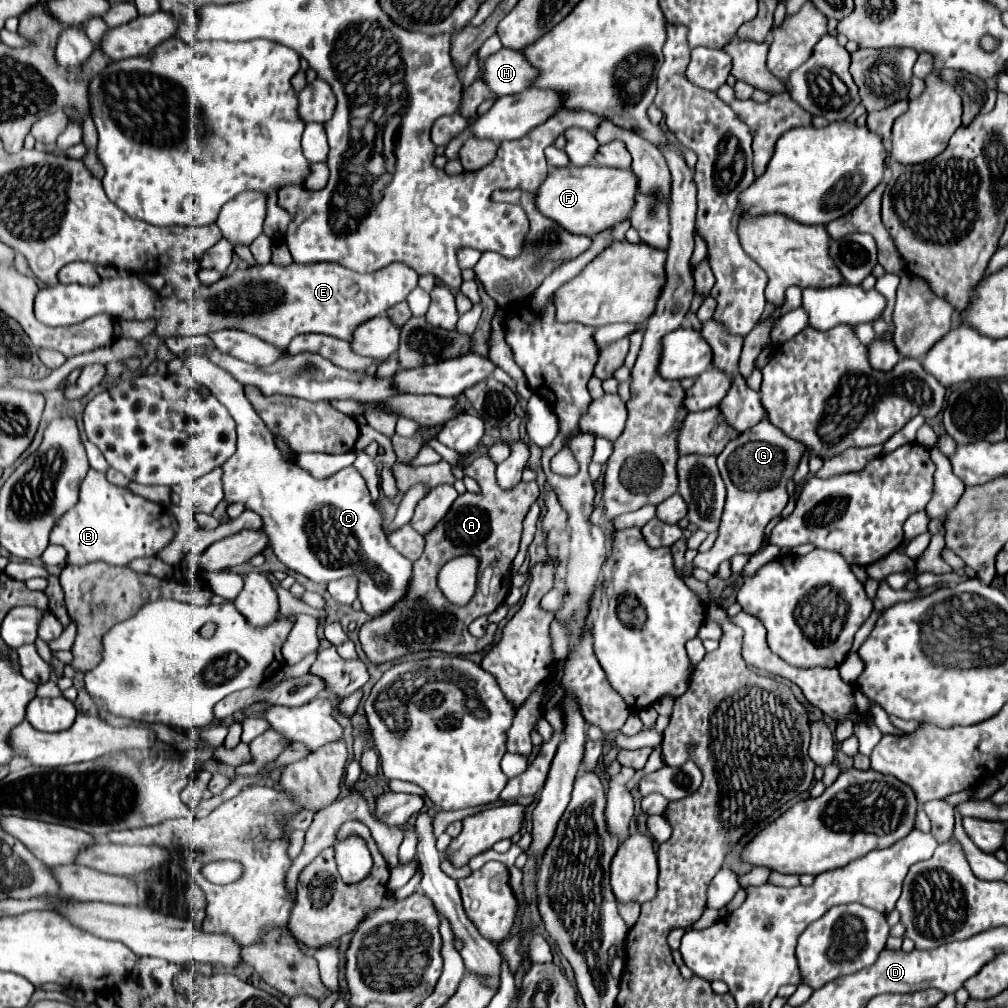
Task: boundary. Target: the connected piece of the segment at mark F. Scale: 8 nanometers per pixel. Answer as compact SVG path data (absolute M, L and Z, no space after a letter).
M568 164L564 168L550 168L548 176L536 190L534 202L540 214L554 220L564 230L582 236L594 236L630 216L636 186L638 180L630 170L602 168L592 164L578 168Z

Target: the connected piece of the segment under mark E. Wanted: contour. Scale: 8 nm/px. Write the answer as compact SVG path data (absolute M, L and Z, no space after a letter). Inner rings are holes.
M182 260L172 266L172 286L174 294L162 298L136 274L100 278L96 286L58 284L54 288L42 288L36 294L34 314L46 326L72 326L96 314L140 322L154 318L154 334L162 340L172 336L208 336L224 328L234 328L286 350L294 336L306 332L352 340L352 328L372 316L386 314L388 308L402 302L418 286L418 274L404 264L390 264L374 274L356 274L336 262L292 262L288 266L270 262L238 268L218 282L204 286L198 280L196 266Z

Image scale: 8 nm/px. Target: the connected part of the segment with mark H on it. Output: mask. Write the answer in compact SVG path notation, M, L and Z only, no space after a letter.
M500 48L496 54L486 58L480 80L490 88L492 94L496 94L496 98L502 98L526 90L528 76L532 76L528 60L524 60L516 50Z

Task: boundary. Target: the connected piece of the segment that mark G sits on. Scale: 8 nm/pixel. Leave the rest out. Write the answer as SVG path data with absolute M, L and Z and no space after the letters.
M766 418L724 448L724 452L718 456L718 468L728 494L720 524L720 536L708 552L694 558L698 568L716 574L722 560L730 560L734 554L754 554L762 548L766 524L788 504L786 482L792 478L804 448L806 446L802 442L784 436L784 432L772 426Z

